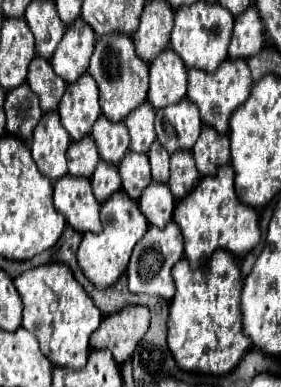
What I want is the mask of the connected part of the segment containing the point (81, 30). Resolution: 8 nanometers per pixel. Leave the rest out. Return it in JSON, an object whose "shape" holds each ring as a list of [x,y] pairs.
{"shape":[[[76,18],[68,28],[66,34],[62,36],[62,42],[58,44],[54,56],[52,56],[52,66],[54,72],[64,78],[68,84],[76,82],[84,72],[90,62],[90,54],[94,52],[96,44],[96,34],[82,22],[82,18]]]}

